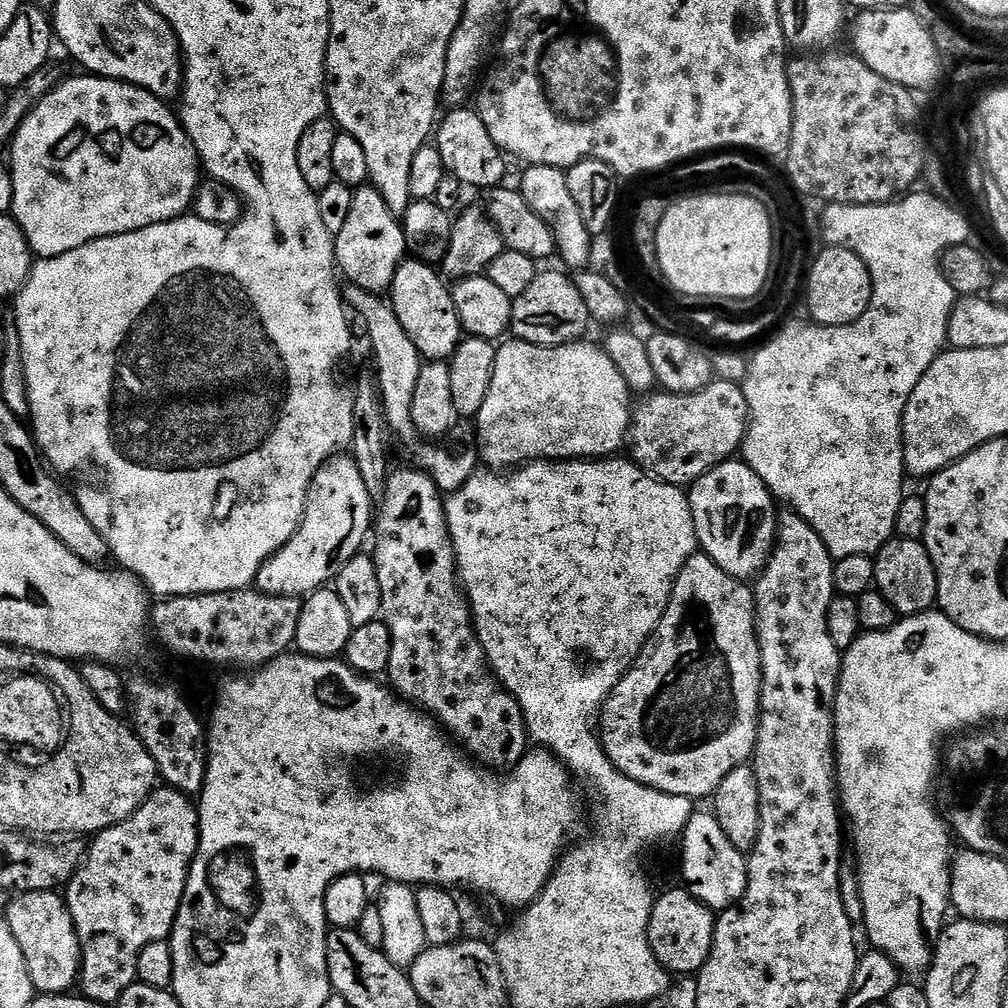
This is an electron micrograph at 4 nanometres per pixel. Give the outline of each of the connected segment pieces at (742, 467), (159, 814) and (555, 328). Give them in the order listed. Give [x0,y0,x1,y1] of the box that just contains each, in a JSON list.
[[688,459,778,582],[66,786,200,1006],[511,271,590,348]]

